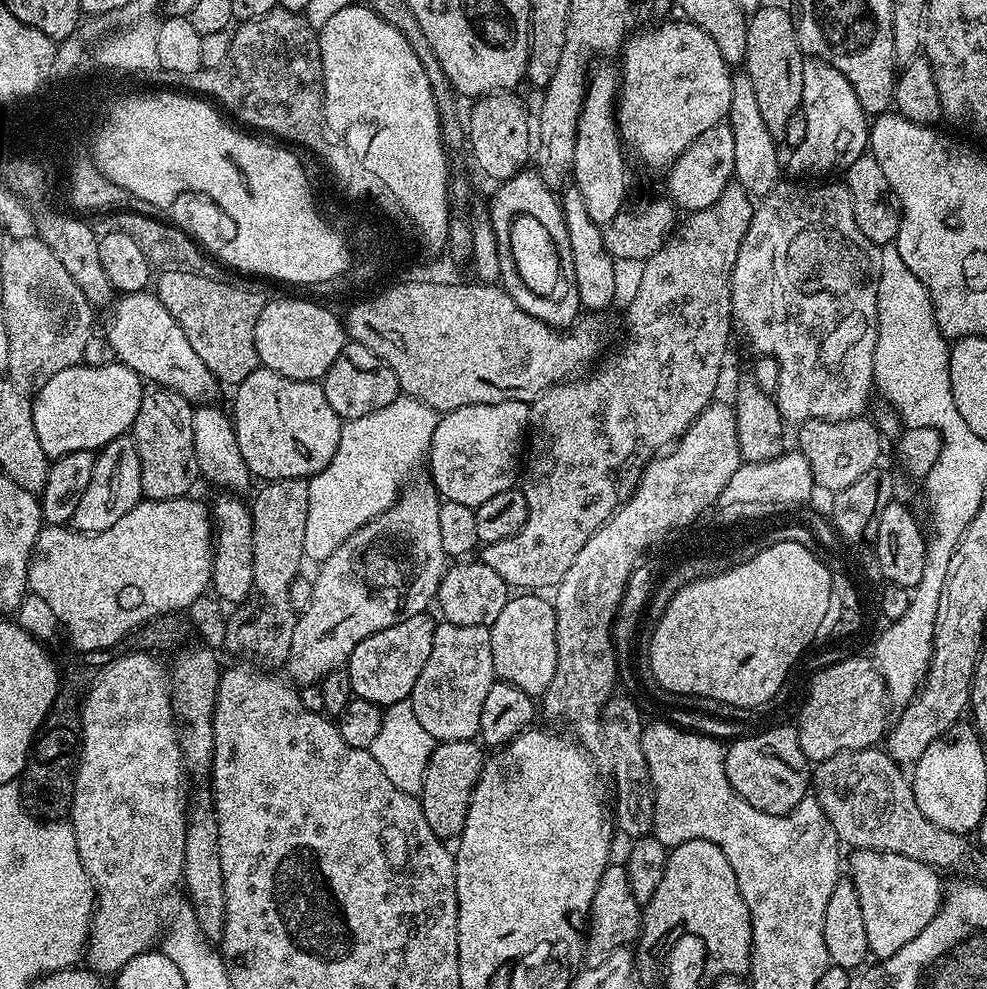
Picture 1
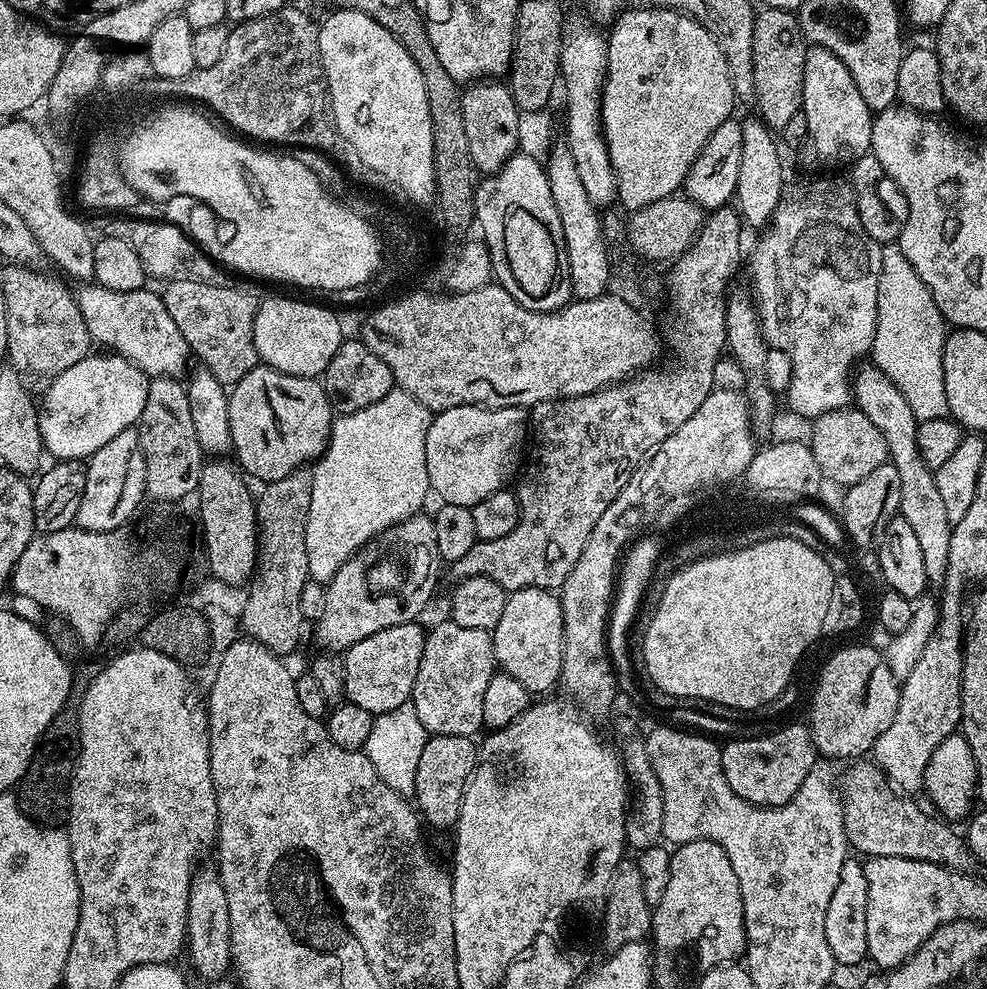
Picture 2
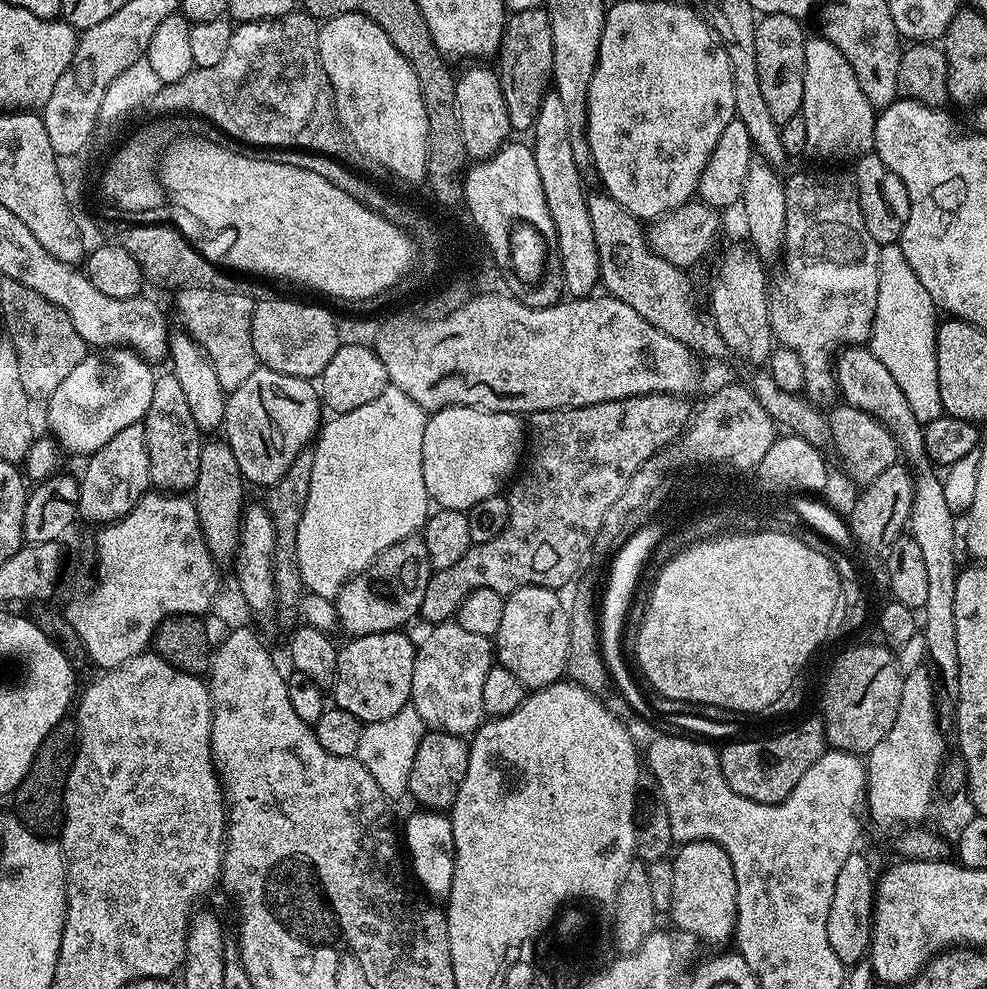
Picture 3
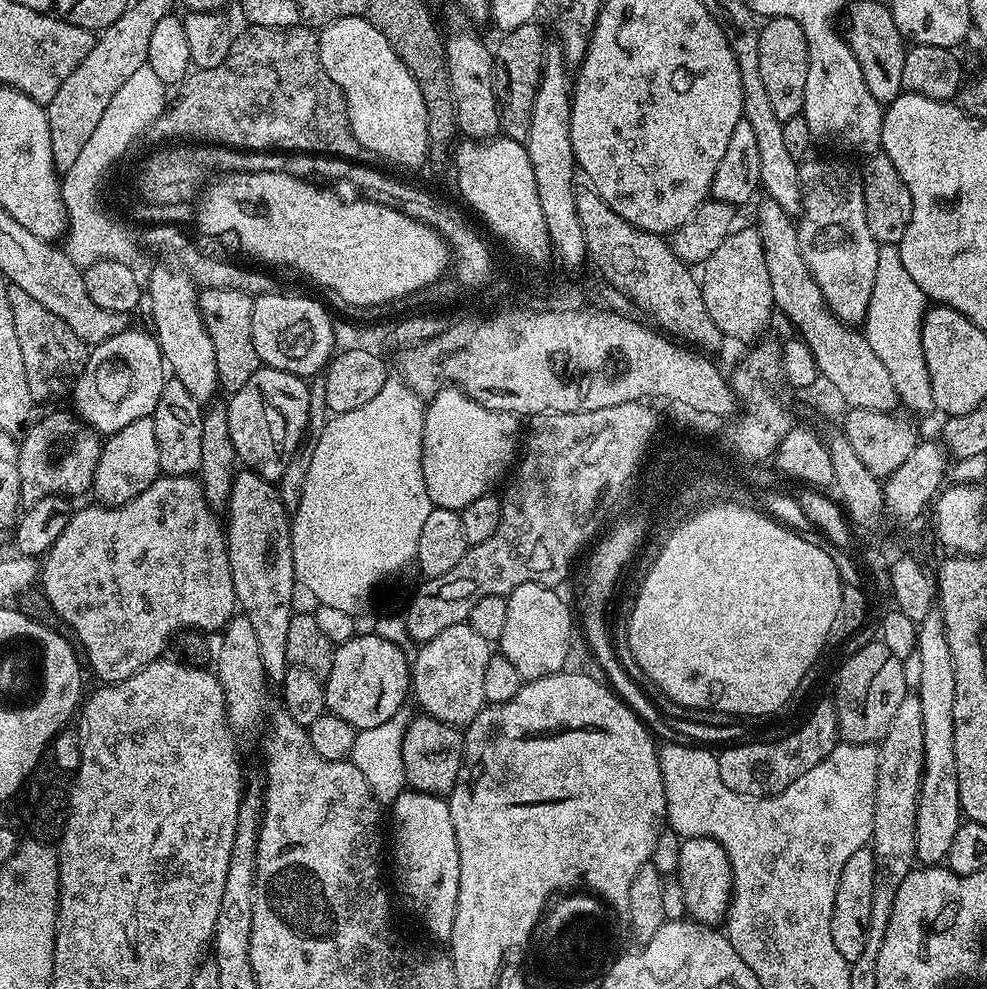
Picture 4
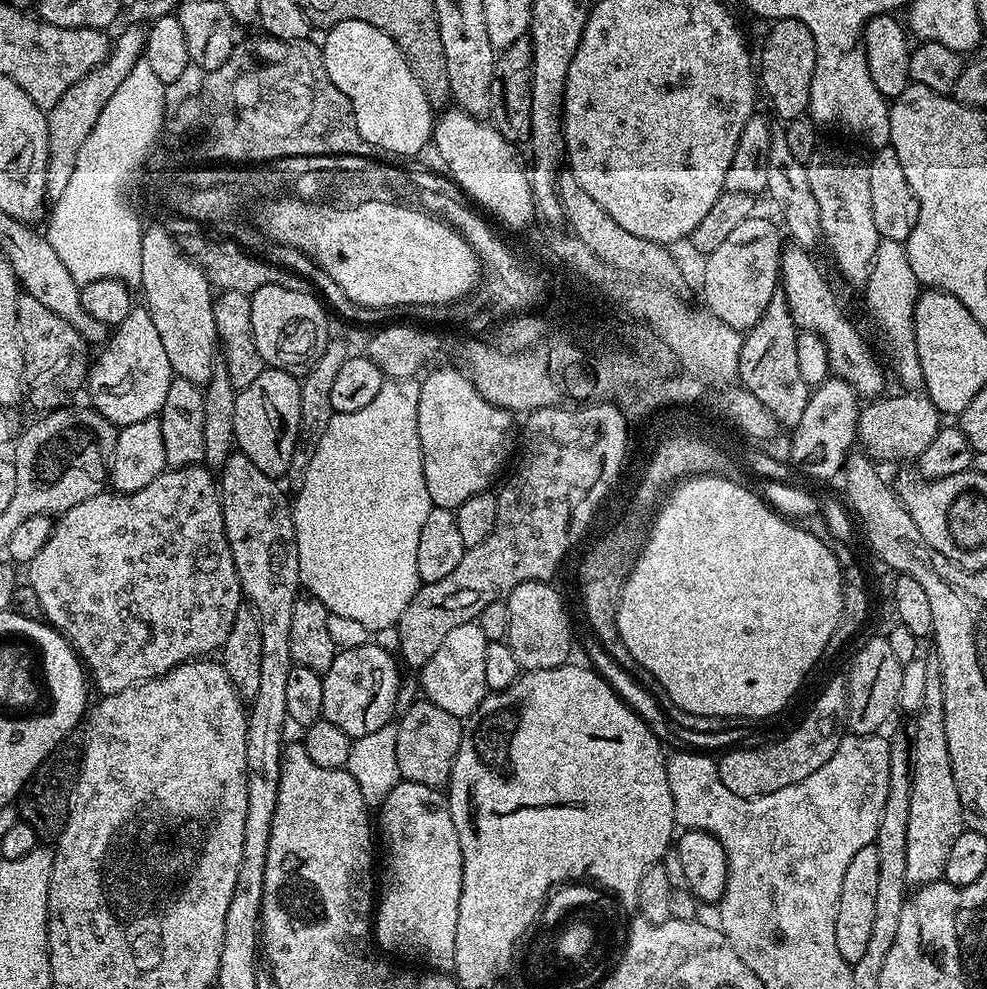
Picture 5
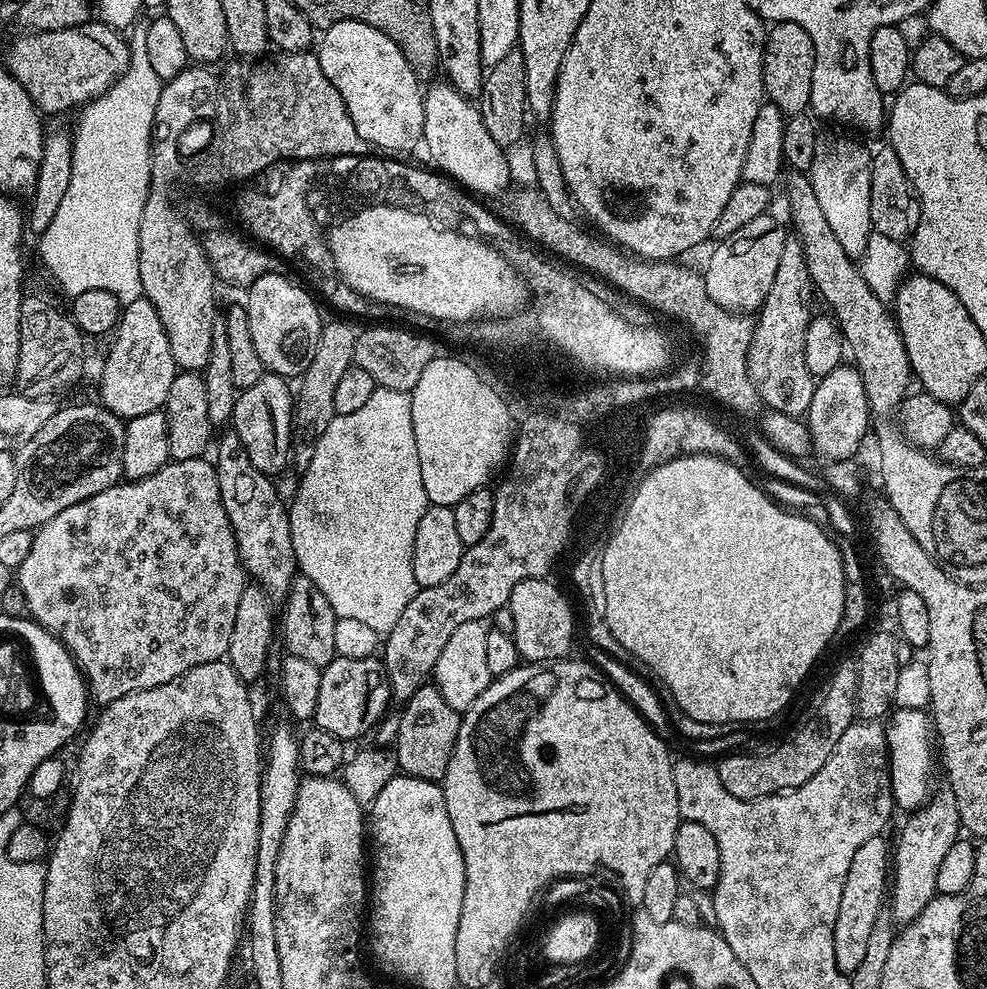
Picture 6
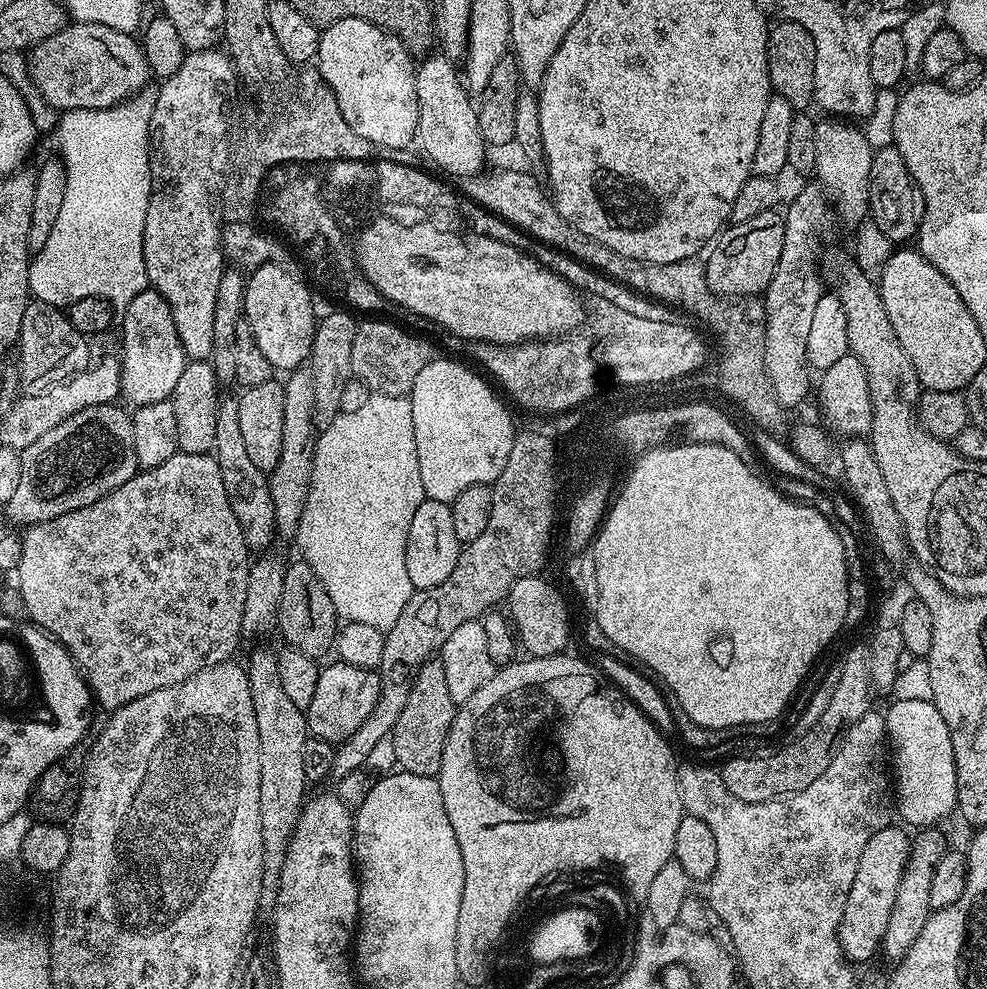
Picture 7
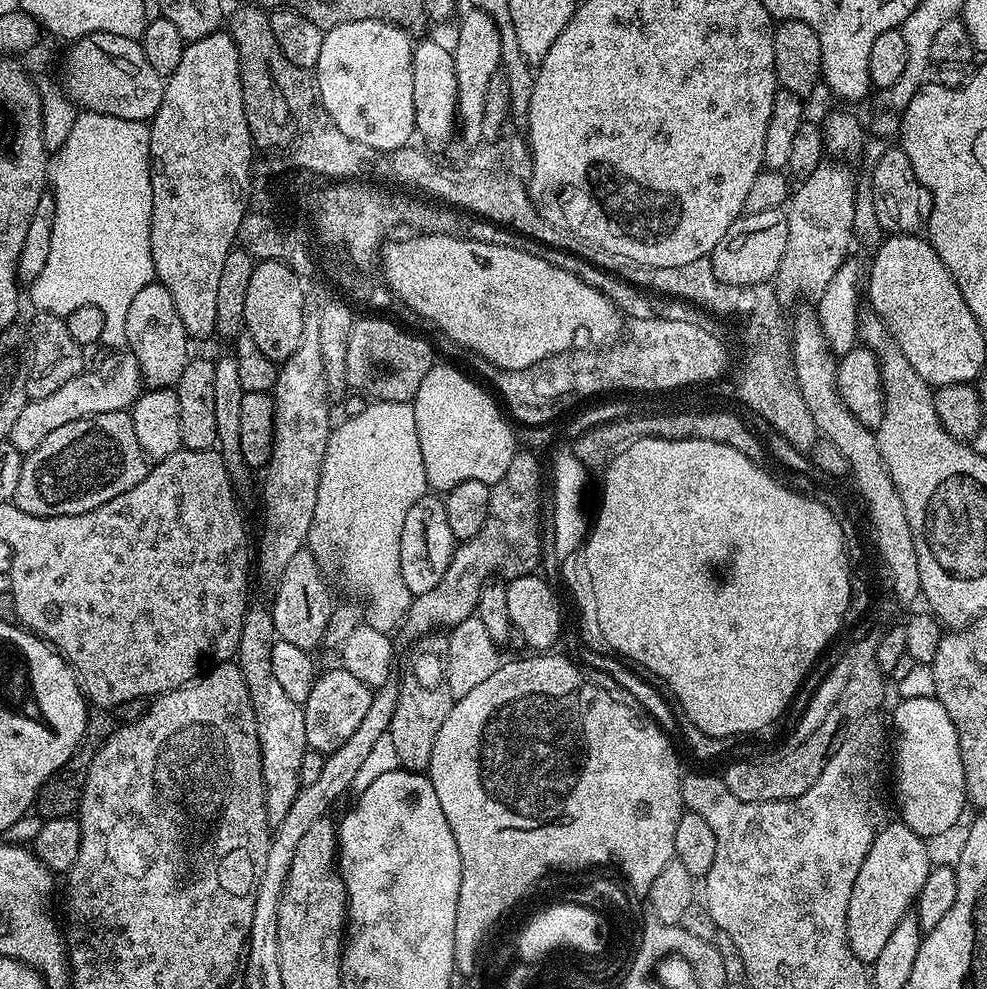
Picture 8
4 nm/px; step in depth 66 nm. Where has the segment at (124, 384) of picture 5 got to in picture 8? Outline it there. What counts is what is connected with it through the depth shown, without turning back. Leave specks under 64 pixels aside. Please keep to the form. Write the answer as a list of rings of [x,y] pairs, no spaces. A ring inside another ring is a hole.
[[[153,282],[134,294],[134,302],[130,302],[130,311],[126,313],[126,334],[127,347],[138,362],[143,383],[148,388],[172,388],[176,385],[190,359],[190,337],[182,326],[182,318],[178,318],[178,310],[174,310],[174,298],[170,298],[166,286]]]

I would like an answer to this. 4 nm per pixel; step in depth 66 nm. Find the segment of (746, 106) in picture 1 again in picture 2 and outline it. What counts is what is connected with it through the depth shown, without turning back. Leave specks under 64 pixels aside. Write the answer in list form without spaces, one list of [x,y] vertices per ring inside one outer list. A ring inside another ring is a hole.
[[[744,120],[742,130],[742,162],[738,165],[738,186],[734,197],[735,207],[738,209],[743,223],[755,230],[760,230],[771,221],[774,210],[778,206],[778,198],[782,194],[786,177],[784,177],[784,164],[780,161],[781,145],[762,120]]]

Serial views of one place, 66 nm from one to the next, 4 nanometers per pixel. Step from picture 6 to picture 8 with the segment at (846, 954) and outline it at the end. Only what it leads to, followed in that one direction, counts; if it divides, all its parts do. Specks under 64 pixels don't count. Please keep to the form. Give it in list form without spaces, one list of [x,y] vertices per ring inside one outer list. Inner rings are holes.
[[[889,822],[881,828],[874,842],[870,842],[870,850],[866,850],[866,858],[862,858],[858,878],[854,878],[854,890],[850,890],[850,906],[846,906],[846,938],[850,942],[850,950],[854,950],[856,957],[866,966],[876,961],[894,926],[898,926],[902,917],[909,915],[916,896],[922,890],[922,882],[926,882],[928,871],[934,866],[933,861],[928,861],[928,848],[924,844],[927,844],[925,837],[914,834],[910,826],[903,822]]]

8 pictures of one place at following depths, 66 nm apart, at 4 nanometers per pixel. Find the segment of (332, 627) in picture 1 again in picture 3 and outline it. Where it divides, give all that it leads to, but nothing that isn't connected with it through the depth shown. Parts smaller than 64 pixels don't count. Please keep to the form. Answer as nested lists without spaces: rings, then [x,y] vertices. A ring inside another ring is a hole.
[[[419,535],[407,536],[402,542],[390,546],[365,572],[358,573],[336,595],[334,603],[336,613],[340,619],[339,627],[352,632],[348,634],[351,634],[353,637],[378,634],[379,632],[394,632],[403,629],[405,627],[404,623],[412,615],[415,617],[419,613],[422,606],[422,598],[426,594],[428,579],[432,576],[433,571],[432,564],[428,560],[428,551]]]

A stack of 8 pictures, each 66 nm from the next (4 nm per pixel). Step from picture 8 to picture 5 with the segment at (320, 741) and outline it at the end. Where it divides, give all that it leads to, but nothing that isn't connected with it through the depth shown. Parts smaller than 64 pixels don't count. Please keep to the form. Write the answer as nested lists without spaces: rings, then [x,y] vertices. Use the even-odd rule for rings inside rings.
[[[375,642],[339,649],[334,662],[330,662],[330,670],[323,673],[323,719],[334,722],[338,730],[353,738],[381,730],[390,723],[396,708],[396,695],[400,692],[398,660],[393,653],[392,656]]]

